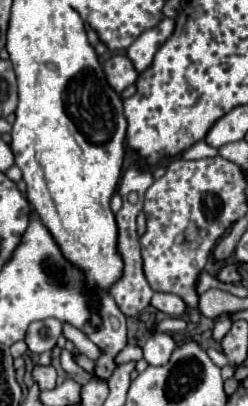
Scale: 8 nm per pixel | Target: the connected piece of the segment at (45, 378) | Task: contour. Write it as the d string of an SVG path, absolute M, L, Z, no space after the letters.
M34 366L32 376L40 384L42 390L56 388L56 370L52 366Z

